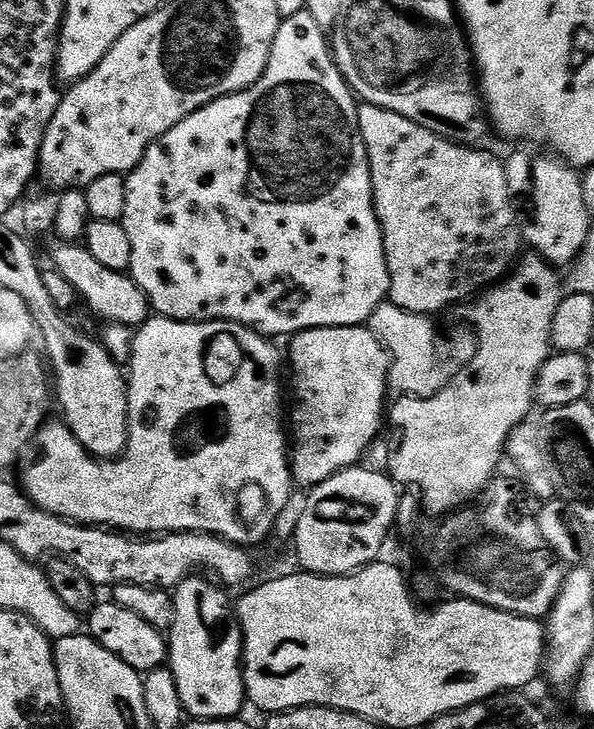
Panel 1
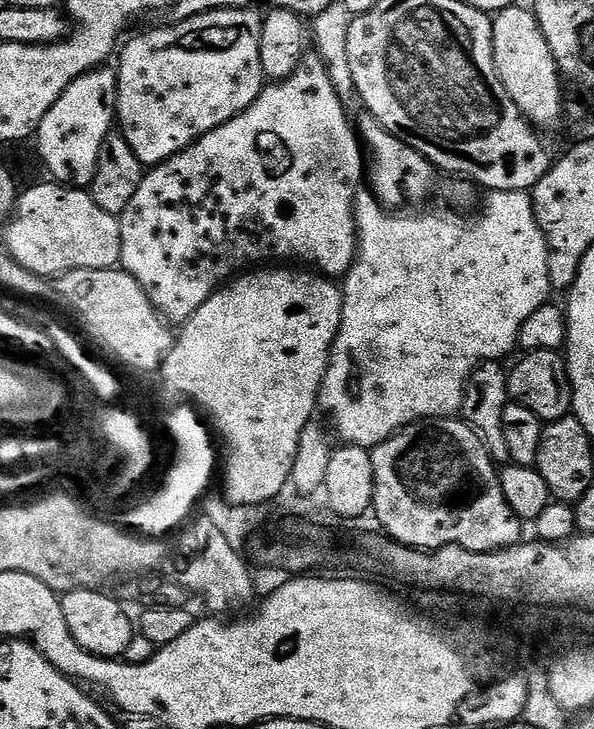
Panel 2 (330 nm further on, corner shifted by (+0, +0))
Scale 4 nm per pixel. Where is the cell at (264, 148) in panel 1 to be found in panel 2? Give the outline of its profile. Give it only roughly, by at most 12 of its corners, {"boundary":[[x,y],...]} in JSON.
{"boundary":[[315,54],[149,167],[120,264],[186,322],[356,261],[366,156]]}

